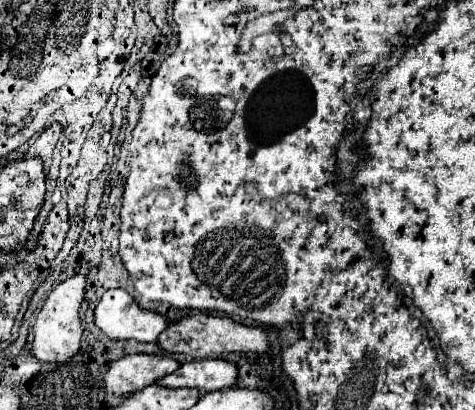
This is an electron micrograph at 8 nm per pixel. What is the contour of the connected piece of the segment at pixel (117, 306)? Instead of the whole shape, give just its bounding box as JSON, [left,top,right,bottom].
[94,290,168,342]

